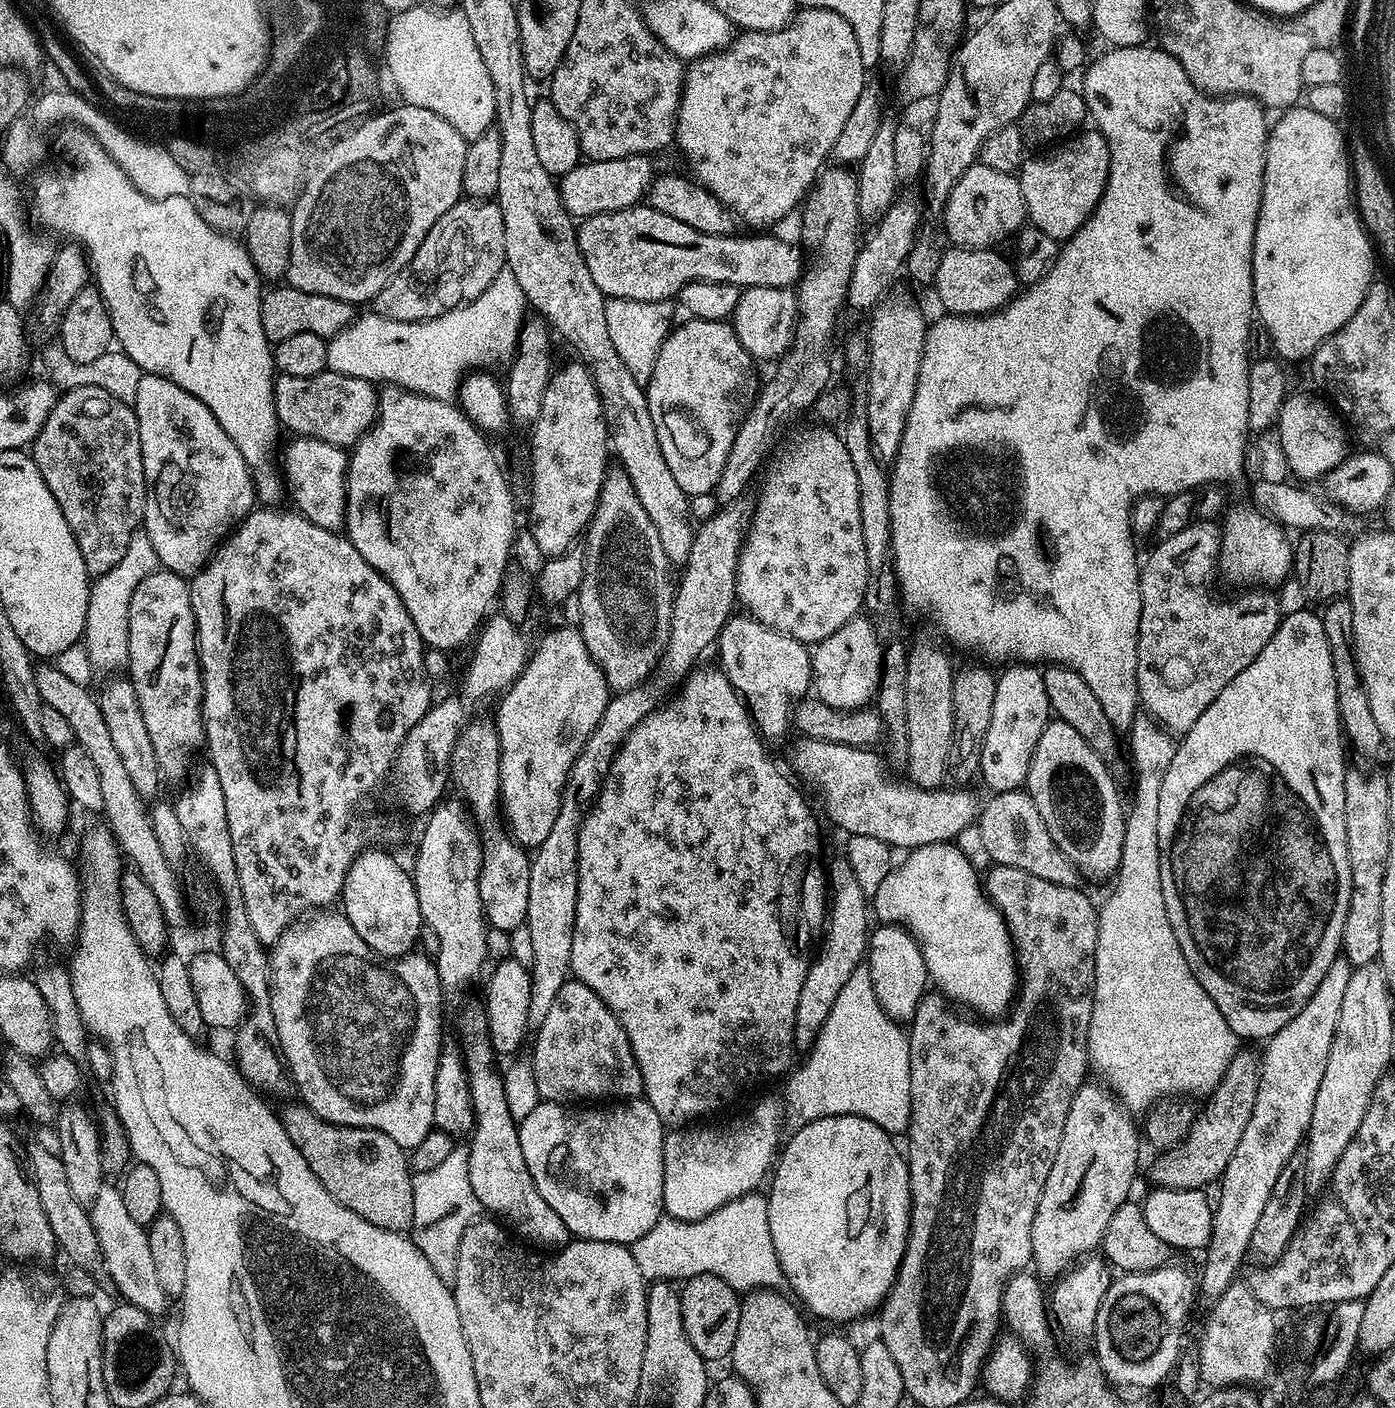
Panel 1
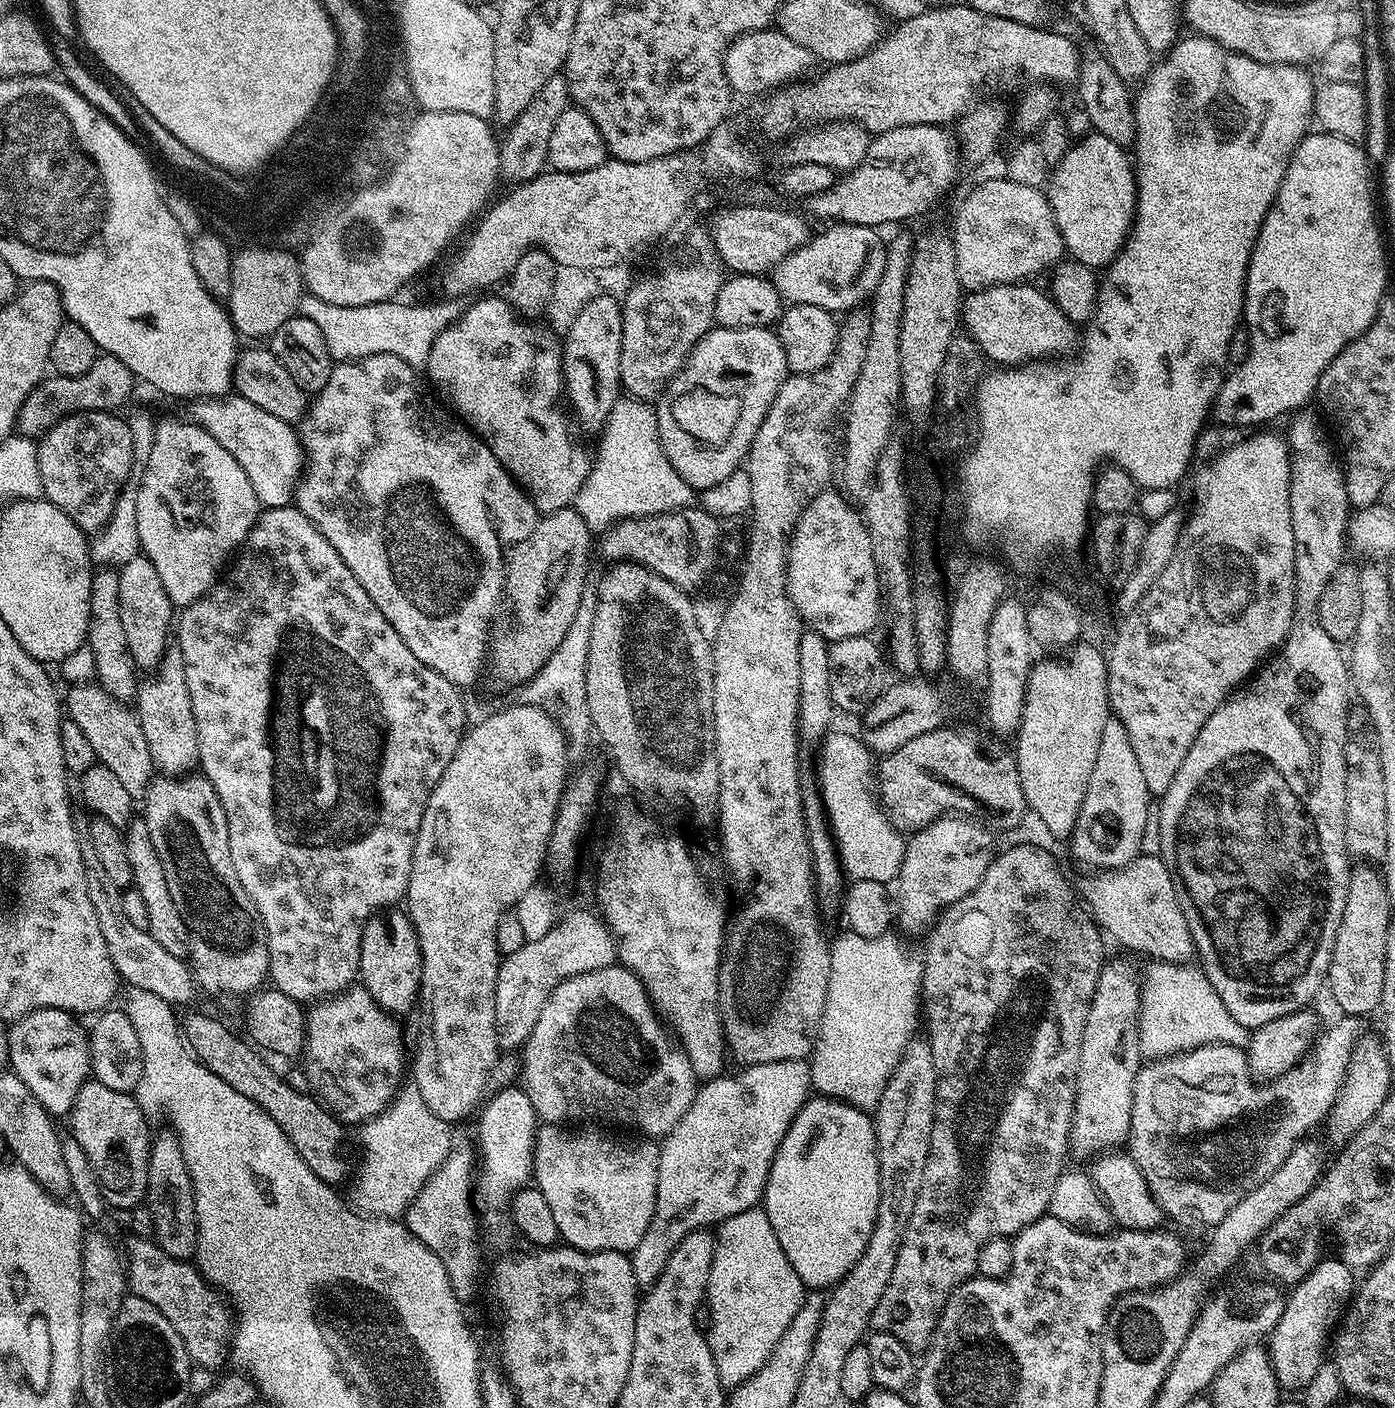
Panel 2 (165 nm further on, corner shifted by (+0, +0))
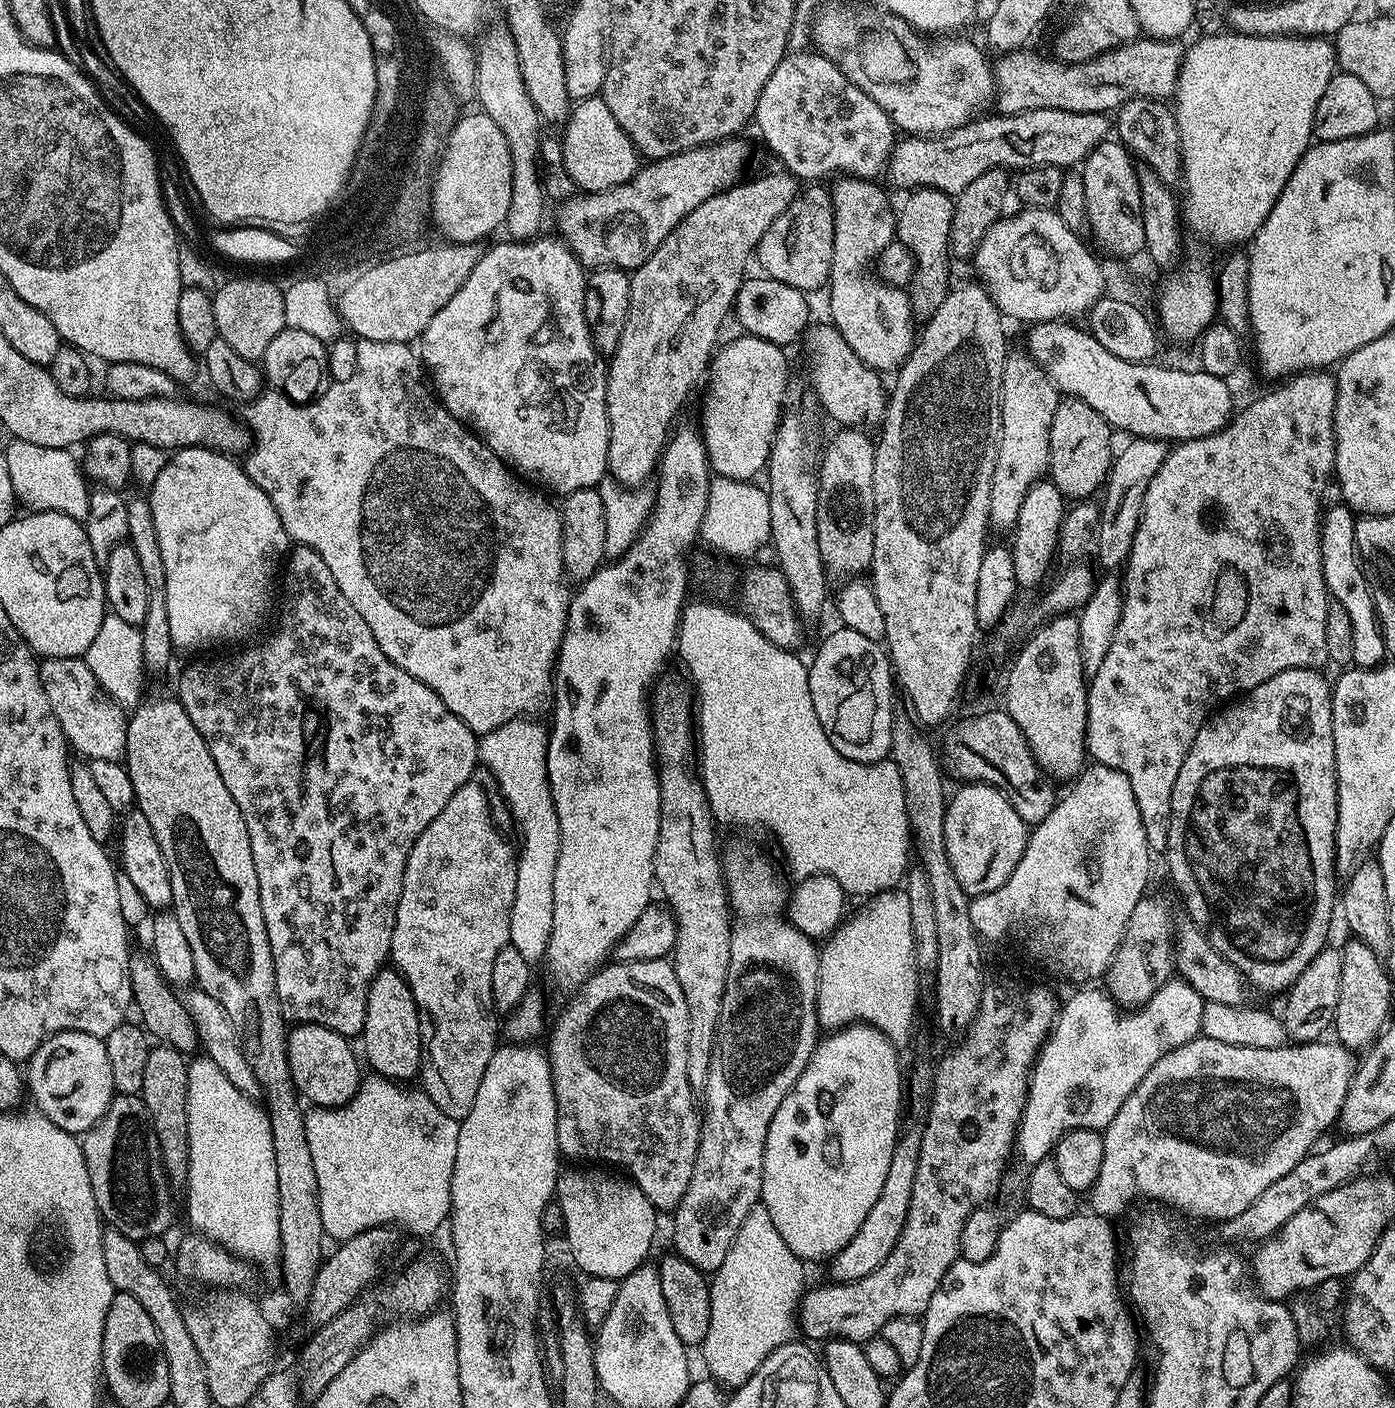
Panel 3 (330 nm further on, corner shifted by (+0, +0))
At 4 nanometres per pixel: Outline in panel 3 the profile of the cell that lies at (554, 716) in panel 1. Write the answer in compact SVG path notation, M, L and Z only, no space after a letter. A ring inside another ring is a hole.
M484 774L481 780L469 780L457 790L454 798L450 798L450 802L446 802L442 814L438 814L416 840L406 862L396 911L391 963L408 981L421 1013L428 1015L429 1012L436 1027L426 1048L422 1091L443 1114L457 1121L470 1114L478 1086L482 1086L482 1074L486 1074L486 1066L490 1066L490 1058L498 1047L498 1017L492 1007L490 973L494 971L494 958L498 958L510 938L510 914L514 910L518 878L518 848L504 832L513 831L513 828L512 813L508 811L493 776Z

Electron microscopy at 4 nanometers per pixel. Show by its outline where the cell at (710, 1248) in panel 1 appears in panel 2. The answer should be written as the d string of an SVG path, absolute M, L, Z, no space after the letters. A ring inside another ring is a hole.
M763 1207L734 1214L734 1218L719 1225L715 1238L714 1262L710 1266L706 1293L706 1309L712 1315L712 1322L706 1326L706 1335L710 1354L714 1354L714 1366L718 1366L718 1378L725 1389L731 1390L746 1382L770 1358L774 1346L778 1346L778 1338L786 1334L790 1322L794 1322L794 1314L804 1305L806 1289L794 1266L790 1266L790 1258L786 1258Z

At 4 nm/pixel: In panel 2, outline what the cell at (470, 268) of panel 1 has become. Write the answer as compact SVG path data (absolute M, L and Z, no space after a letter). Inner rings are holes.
M561 74L547 80L543 84L542 90L538 90L538 95L531 100L530 106L526 106L526 110L522 110L522 114L518 114L518 118L513 124L507 125L505 132L508 133L502 136L499 145L500 175L505 181L509 180L509 185L525 184L545 171L554 122L558 122L558 118L562 118L562 114L569 107L568 79Z

